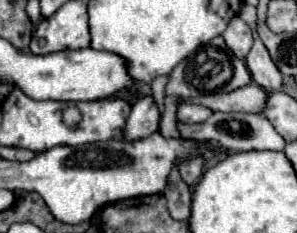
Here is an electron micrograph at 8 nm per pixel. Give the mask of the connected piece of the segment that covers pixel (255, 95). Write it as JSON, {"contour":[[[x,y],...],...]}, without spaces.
{"contour":[[[248,84],[228,94],[208,94],[196,98],[182,98],[184,104],[200,104],[212,112],[254,112],[260,114],[268,94],[258,84]]]}

